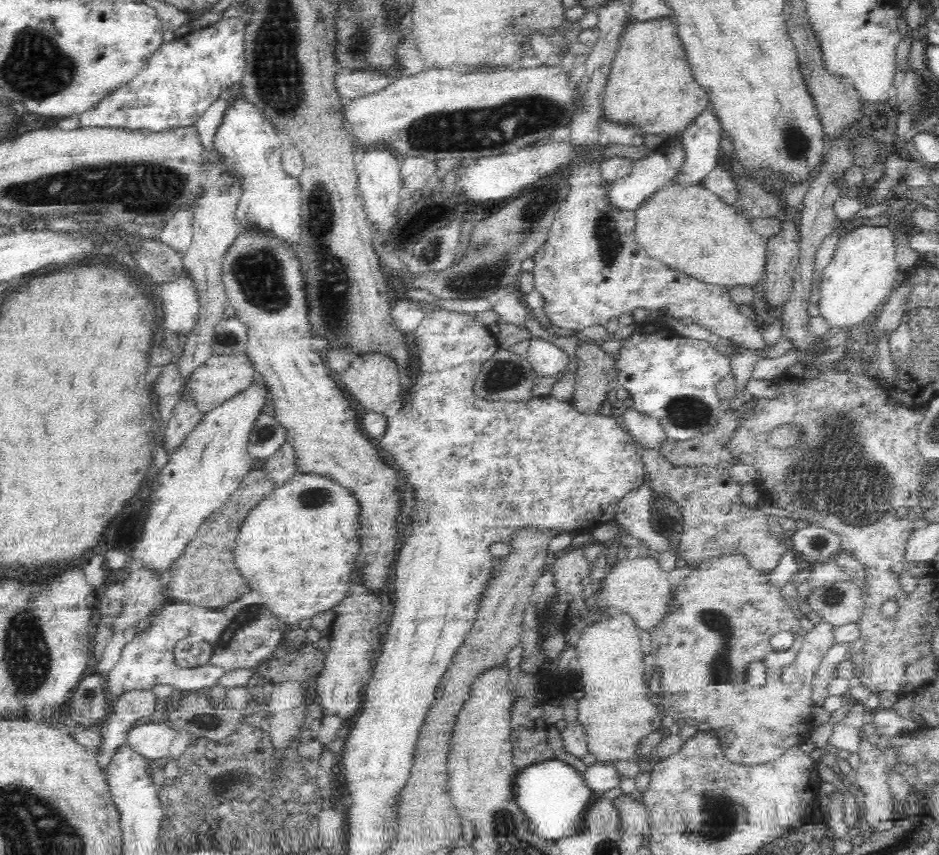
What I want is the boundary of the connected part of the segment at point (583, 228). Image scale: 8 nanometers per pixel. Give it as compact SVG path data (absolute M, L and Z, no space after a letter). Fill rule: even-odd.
M578 164L570 170L569 176L568 198L560 204L547 242L538 248L537 254L533 257L534 288L544 297L543 312L552 326L577 332L592 326L606 327L606 324L615 320L618 315L630 313L640 307L678 319L690 318L694 324L710 330L712 334L720 336L720 339L732 340L737 347L746 347L748 350L769 349L768 342L761 334L762 330L759 330L747 312L732 302L728 288L720 284L711 285L687 276L684 272L674 271L646 253L636 242L634 235L635 212L612 209L608 205L608 182L602 177L598 164Z

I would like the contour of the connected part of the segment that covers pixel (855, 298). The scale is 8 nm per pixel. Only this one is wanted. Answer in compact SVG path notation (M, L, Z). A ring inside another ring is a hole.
M862 226L853 228L852 231L846 232L839 241L837 242L838 246L836 246L836 253L830 262L830 265L823 271L823 274L819 279L817 279L816 283L816 291L817 296L814 300L817 304L819 304L818 308L820 309L820 318L825 320L825 323L830 327L830 329L836 329L837 331L841 331L842 328L851 328L856 327L856 324L860 324L860 322L864 322L868 316L875 316L878 313L878 310L882 307L884 302L887 300L888 292L894 288L894 284L898 283L898 280L901 277L901 271L899 266L895 262L895 236L893 232L888 227L870 227L870 226Z

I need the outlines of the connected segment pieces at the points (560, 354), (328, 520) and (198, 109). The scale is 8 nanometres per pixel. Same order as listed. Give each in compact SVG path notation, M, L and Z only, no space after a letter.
M544 338L530 340L526 357L540 378L555 375L568 366L568 354Z
M298 472L286 482L284 487L274 490L270 496L266 496L266 500L262 504L258 504L250 512L250 516L244 520L244 526L240 530L240 538L236 540L236 550L234 550L236 566L240 568L242 576L248 580L250 588L260 592L260 596L264 598L264 605L268 606L267 609L271 614L282 619L283 623L290 627L297 626L301 620L306 620L306 618L312 618L322 612L333 610L340 600L346 598L348 588L352 586L352 572L354 572L354 566L356 566L358 552L360 552L360 505L358 504L358 499L354 497L350 490L335 484L324 475L318 476L316 474L302 474Z
M223 16L209 27L193 30L169 42L163 42L130 82L114 89L108 96L99 100L94 108L86 109L86 112L79 115L78 129L122 128L132 131L163 132L194 125L223 90L240 81L244 76L247 62L243 41L245 26L244 17Z

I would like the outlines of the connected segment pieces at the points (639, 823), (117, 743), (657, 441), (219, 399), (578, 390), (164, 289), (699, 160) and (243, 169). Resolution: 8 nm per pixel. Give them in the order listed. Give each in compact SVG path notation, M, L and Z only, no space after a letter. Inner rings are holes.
M620 794L611 800L618 810L619 829L628 834L648 836L650 833L650 819L648 808L644 802L634 802L628 795Z
M143 689L128 690L114 701L109 718L98 724L103 746L101 756L96 758L105 773L118 748L126 744L128 730L140 719L154 715L156 702L156 696Z
M634 405L628 406L628 408L618 407L617 415L622 427L632 440L645 448L660 448L661 442L666 439L659 421L638 412L634 409Z
M247 353L230 354L230 356L216 356L212 354L205 363L198 365L183 382L178 396L187 396L188 400L194 403L200 414L205 415L215 406L222 404L228 397L242 392L253 380L256 370L249 360Z
M591 342L580 344L572 404L581 413L599 412L608 392L619 387L616 359Z
M184 269L177 277L159 284L158 295L169 336L188 336L200 314L198 287L189 271Z
M706 108L683 130L680 138L686 158L678 181L684 185L702 184L703 178L718 165L722 125Z
M240 96L226 110L226 116L216 130L214 144L219 164L223 164L224 169L239 180L242 189L234 212L234 219L242 231L250 231L261 238L281 240L292 248L296 246L302 238L301 184L283 169L282 142L269 120Z

